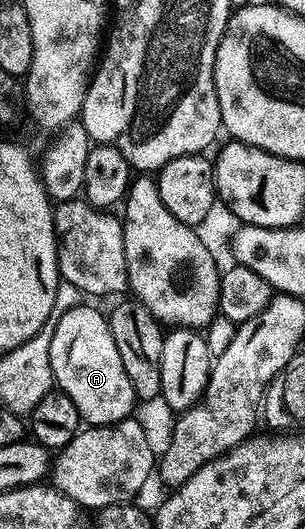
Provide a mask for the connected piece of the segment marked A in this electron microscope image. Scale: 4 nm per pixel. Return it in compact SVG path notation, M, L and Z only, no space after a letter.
M89 305L73 307L60 317L52 333L50 364L57 390L72 397L72 405L76 405L83 424L108 427L135 414L132 381L128 381L128 373L124 373L120 349L116 349L110 332L110 320L96 308Z

